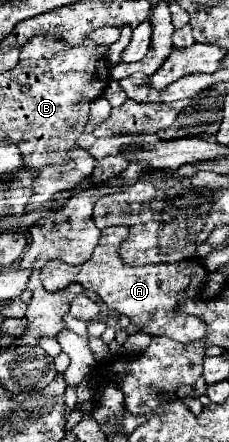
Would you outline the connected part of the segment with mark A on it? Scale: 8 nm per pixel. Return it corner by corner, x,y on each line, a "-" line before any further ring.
108,227
102,229
100,245
94,249
90,261
80,267
72,267
59,260
48,261
42,269
42,283
49,292
60,291
70,283
80,283
84,289
94,291
100,299
120,315
128,315
132,325
144,325
148,335
166,335
180,343
190,343
206,335
206,323
202,319
178,313
178,301
186,297
196,297
200,293
206,269
198,261
180,261
178,265
146,265
130,267
118,257
118,247
122,239
128,237
128,227

